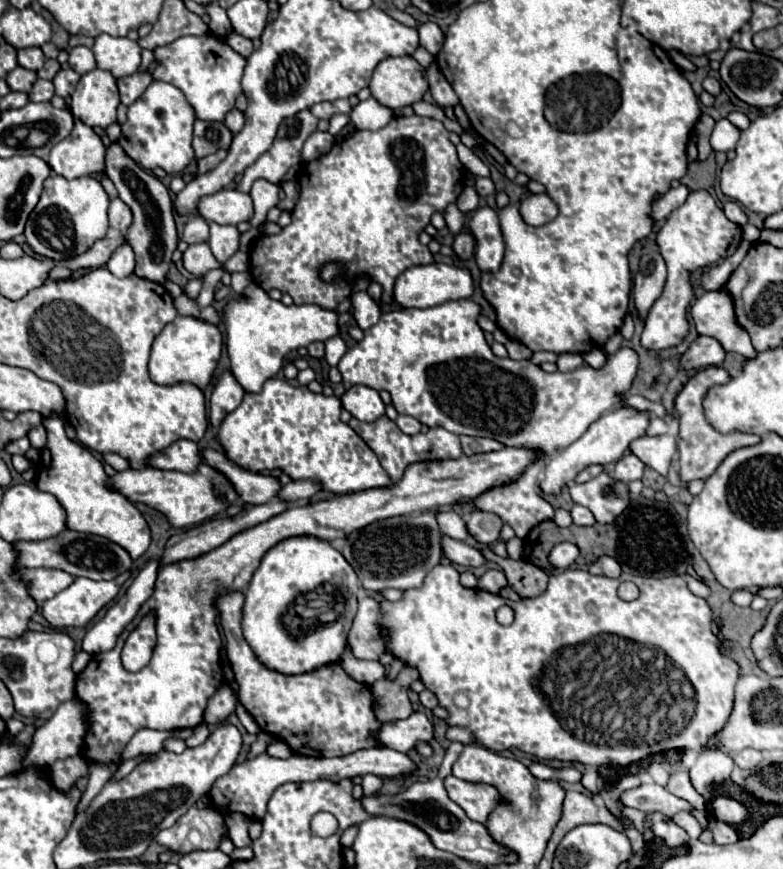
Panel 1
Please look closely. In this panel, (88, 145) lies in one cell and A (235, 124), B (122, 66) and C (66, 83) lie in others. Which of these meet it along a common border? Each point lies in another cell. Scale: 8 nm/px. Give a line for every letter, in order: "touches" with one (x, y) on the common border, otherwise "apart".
A: apart
B: apart
C: apart

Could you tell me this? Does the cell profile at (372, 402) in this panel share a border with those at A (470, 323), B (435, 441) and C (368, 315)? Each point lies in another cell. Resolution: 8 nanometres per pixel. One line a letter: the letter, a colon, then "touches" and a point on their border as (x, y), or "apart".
A: touches (362, 385)
B: touches (367, 421)
C: apart

